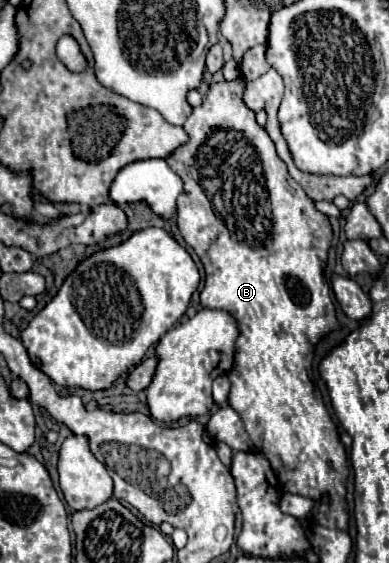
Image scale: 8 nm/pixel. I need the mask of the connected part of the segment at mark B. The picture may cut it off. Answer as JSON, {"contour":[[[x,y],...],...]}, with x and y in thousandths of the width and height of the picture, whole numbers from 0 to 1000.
{"contour":[[[661,78],[645,89],[635,89],[625,114],[620,114],[620,139],[604,146],[563,146],[553,153],[542,153],[537,167],[527,171],[522,185],[512,192],[496,192],[491,206],[481,210],[481,217],[470,220],[476,234],[486,238],[486,256],[455,263],[434,281],[429,291],[465,313],[476,334],[470,345],[455,355],[455,401],[465,409],[465,419],[476,423],[476,430],[501,444],[501,451],[517,458],[532,497],[527,497],[527,512],[517,519],[517,540],[527,547],[573,547],[584,554],[594,554],[614,579],[620,579],[620,597],[609,600],[609,618],[604,618],[604,650],[589,661],[589,675],[594,675],[594,700],[589,700],[589,721],[599,721],[599,728],[614,732],[630,764],[640,771],[640,778],[656,789],[656,799],[666,799],[671,806],[681,806],[681,813],[692,817],[692,824],[702,828],[702,838],[712,842],[717,860],[728,863],[728,870],[748,874],[748,877],[774,877],[784,885],[799,885],[810,892],[820,892],[815,902],[805,902],[789,913],[789,927],[810,927],[820,934],[841,934],[841,938],[866,938],[866,941],[897,941],[897,906],[892,906],[892,845],[897,845],[897,831],[892,831],[892,806],[887,806],[887,792],[871,782],[871,767],[861,750],[851,746],[835,718],[825,710],[810,707],[805,700],[805,679],[794,675],[794,654],[805,647],[805,625],[799,615],[815,615],[815,607],[825,607],[825,600],[835,600],[851,586],[871,586],[871,568],[861,558],[861,544],[856,544],[856,529],[851,529],[851,508],[830,487],[830,476],[841,469],[841,444],[851,440],[851,426],[856,426],[856,405],[846,398],[846,387],[820,377],[805,362],[805,355],[784,345],[784,337],[743,313],[733,291],[717,284],[717,277],[707,274],[707,256],[697,252],[692,238],[661,224],[656,217],[656,202],[625,185],[625,153],[630,142],[650,142],[666,139],[671,131],[692,128],[697,117],[681,107],[681,89],[686,78]]]}

